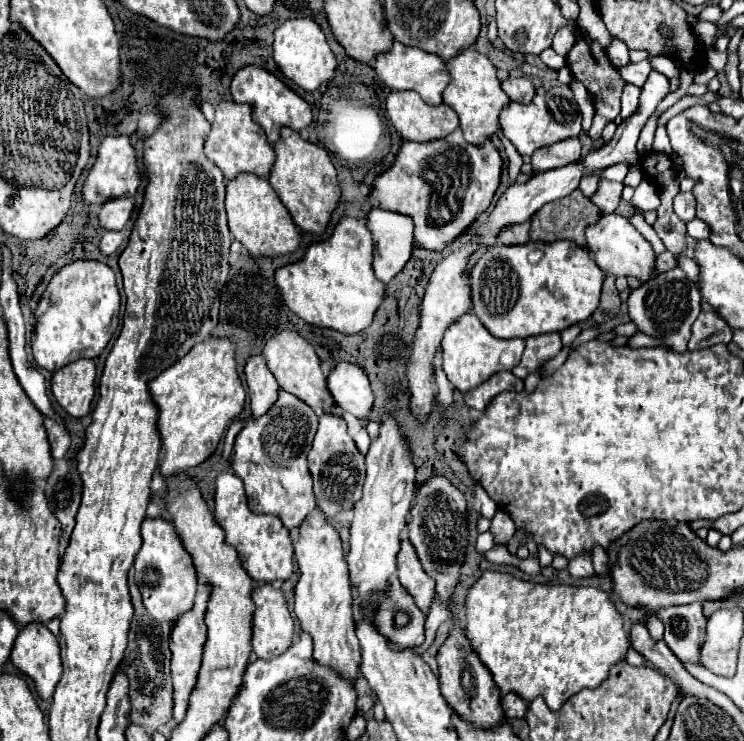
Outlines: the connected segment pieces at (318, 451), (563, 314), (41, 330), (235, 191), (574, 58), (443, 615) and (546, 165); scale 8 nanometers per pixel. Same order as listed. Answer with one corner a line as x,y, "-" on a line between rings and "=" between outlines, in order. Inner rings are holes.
334,414
320,416
320,424
308,452
308,468
314,478
314,496
318,508
326,514
326,518
334,518
336,514
350,510
354,502
362,496
362,484
366,478
364,456
356,450
354,440
348,436
348,428
344,418
=
568,240
554,242
554,244
538,244
528,242
518,248
506,248
496,244
486,252
472,270
472,296
474,296
474,314
480,318
480,322
488,328
488,332
496,338
530,338
550,332
562,332
568,326
580,324
586,318
592,316
592,312
598,308
600,290
602,290
604,274
594,264
590,252
586,248
578,248
576,244
570,244
-
532,250
542,250
544,256
538,264
528,262
528,254
=
76,260
64,266
44,290
34,310
36,328
32,338
32,356
44,370
56,372
80,358
94,360
104,352
118,328
120,294
114,272
96,260
=
238,176
226,184
226,212
228,212
228,228
234,240
238,240
254,258
266,256
276,258
290,254
298,248
302,234
296,224
290,220
286,206
274,196
268,180
258,180
258,176
=
578,36
576,44
570,48
570,52
566,54
566,66
570,68
572,76
576,80
580,80
588,92
592,94
594,98
594,108
596,108
596,116
594,116
594,122
592,122
592,128
588,132
588,136
592,140
598,140
602,136
602,130
608,122
616,120
616,116
620,114
620,94
626,86
626,82
621,78
617,69
611,63
606,50
592,38
588,36
=
440,601
432,602
432,608
430,608
430,612
428,612
428,616
426,616
426,640
424,640
422,646
418,646
418,648
414,650
418,656
422,656
422,654
432,646
432,642
434,642
434,638
436,638
436,630
438,630
438,626
440,626
446,618
450,618
450,610
=
566,138
558,144
552,144
550,148
540,148
532,156
532,168
536,172
542,170
554,170
572,162
580,160
580,140
578,138

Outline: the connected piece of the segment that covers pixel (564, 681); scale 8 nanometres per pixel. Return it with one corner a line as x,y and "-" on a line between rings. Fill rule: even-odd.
488,570
468,590
464,608
464,636
470,640
470,648
476,652
480,662
490,670
500,694
514,692
526,702
542,696
546,706
554,712
558,712
562,704
582,688
596,688
608,676
610,666
620,662
630,648
624,618
608,594
598,588
532,584
512,578
506,572

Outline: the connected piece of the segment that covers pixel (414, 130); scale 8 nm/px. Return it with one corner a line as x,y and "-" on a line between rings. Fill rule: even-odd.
392,92
386,112
404,140
432,142
458,128
458,114
448,104
430,106
416,92

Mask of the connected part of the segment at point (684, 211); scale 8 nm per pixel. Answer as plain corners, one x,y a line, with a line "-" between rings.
680,192
674,198
674,212
684,222
694,220
694,216
696,216
696,200
694,200
694,194
692,192

